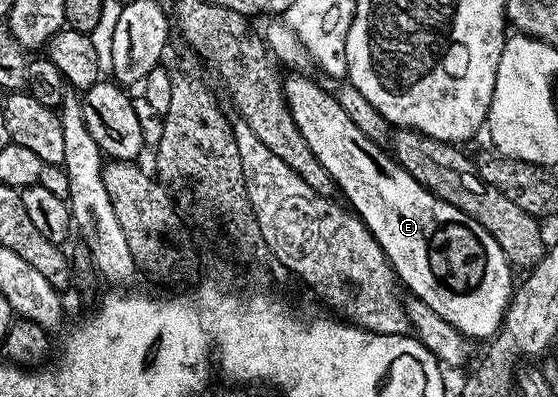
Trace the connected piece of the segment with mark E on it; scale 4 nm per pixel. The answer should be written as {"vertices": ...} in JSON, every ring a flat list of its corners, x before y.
{"vertices":[[296,72,290,77,293,78,283,79,284,95,294,116,294,124,298,124,298,132,302,132,302,140,310,144,310,152,314,152,322,168,330,172,335,189,344,193,343,201,352,213,363,220,364,227,372,233,374,240,378,240,399,285,405,291,408,289,415,301,426,304,426,308,434,308,442,320,458,328,466,339,491,339,501,329,504,312,512,301,514,289,514,270,502,248,498,248,498,240,494,240,494,236,490,236,490,232,486,232,478,220,466,216,466,212,454,208,454,204,446,200,435,198,425,186,414,180,414,176,407,174,397,164,383,145,364,136,358,125,343,111,335,93,328,91,327,94,303,73]]}

